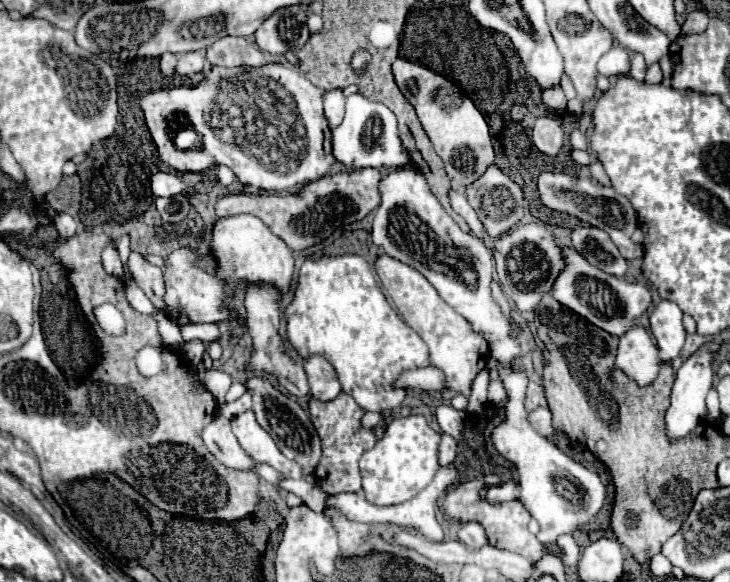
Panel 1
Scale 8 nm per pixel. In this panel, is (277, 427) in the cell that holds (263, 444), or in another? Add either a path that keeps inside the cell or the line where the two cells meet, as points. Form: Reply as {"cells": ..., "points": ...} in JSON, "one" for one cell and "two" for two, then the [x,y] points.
{"cells":"two","points":[[253,410],[256,414],[257,422],[271,435],[279,450],[287,458],[296,460],[303,467],[303,474],[305,476]]}

